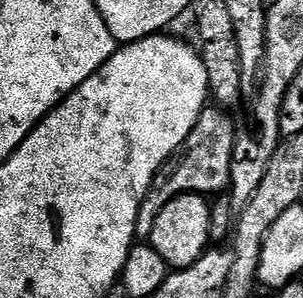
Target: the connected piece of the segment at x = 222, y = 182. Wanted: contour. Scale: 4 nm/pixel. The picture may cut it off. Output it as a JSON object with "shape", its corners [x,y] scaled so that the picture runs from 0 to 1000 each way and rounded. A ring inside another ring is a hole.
{"shape":[[[683,352],[660,379],[630,453],[601,487],[591,554],[568,574],[558,594],[525,587],[505,604],[505,624],[475,661],[452,725],[449,775],[455,792],[485,795],[508,758],[508,738],[525,708],[548,691],[564,664],[611,648],[660,648],[667,654],[733,651],[756,624],[762,581],[762,527],[772,513],[772,466],[782,450],[762,393],[739,362],[716,352]]]}

